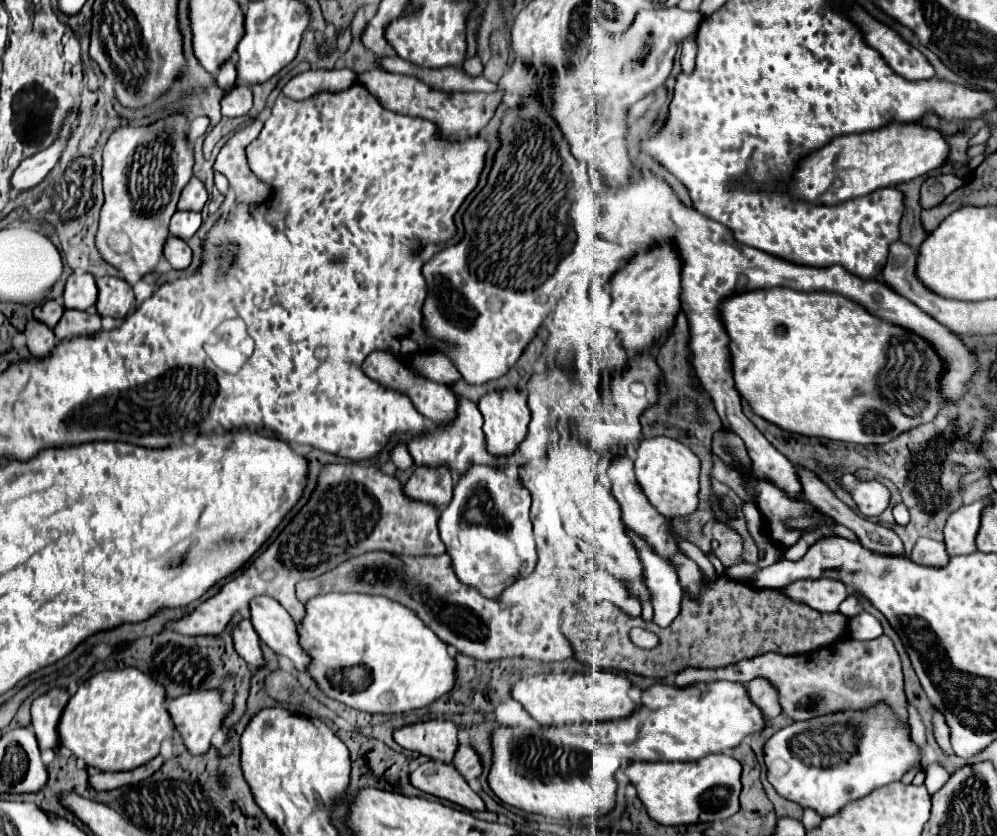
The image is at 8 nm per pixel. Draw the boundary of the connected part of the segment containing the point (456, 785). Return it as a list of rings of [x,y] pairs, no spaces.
[[[428,760],[420,764],[414,772],[410,772],[410,782],[424,792],[430,792],[438,798],[446,798],[468,810],[484,810],[482,798],[450,764]]]

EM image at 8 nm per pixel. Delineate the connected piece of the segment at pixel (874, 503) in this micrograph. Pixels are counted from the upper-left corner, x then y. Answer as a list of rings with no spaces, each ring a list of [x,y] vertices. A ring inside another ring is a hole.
[[[844,474],[842,484],[848,488],[848,492],[852,494],[854,502],[858,504],[862,514],[880,516],[884,512],[884,508],[888,506],[890,492],[888,492],[888,488],[884,484],[880,484],[876,480],[858,482],[854,478],[854,474]]]

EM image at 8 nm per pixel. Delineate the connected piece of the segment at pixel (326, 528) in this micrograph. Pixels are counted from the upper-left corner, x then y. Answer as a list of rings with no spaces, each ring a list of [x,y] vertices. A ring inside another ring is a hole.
[[[324,464],[310,500],[278,534],[278,538],[256,560],[252,560],[246,570],[240,570],[236,578],[228,580],[218,594],[180,620],[168,622],[166,628],[184,636],[220,634],[236,612],[248,610],[248,602],[256,596],[274,598],[298,624],[304,620],[304,604],[294,596],[296,582],[316,578],[362,552],[382,550],[396,556],[444,554],[446,548],[438,534],[438,520],[440,510],[436,506],[404,496],[402,482],[396,476],[384,474],[376,466]]]

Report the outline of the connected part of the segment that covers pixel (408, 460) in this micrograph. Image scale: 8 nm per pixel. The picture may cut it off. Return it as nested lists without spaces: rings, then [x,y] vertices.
[[[402,442],[394,446],[394,450],[390,452],[390,460],[396,464],[398,470],[406,470],[414,462],[412,456],[410,456],[410,452],[408,452],[408,448],[406,448],[406,444],[402,444]]]

